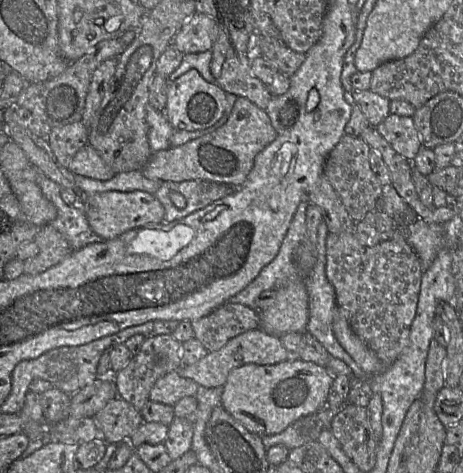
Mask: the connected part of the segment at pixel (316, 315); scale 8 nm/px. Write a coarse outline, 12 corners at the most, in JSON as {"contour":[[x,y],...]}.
{"contour":[[324,261],[305,279],[306,331],[357,377],[369,377],[333,332],[336,295]]}

